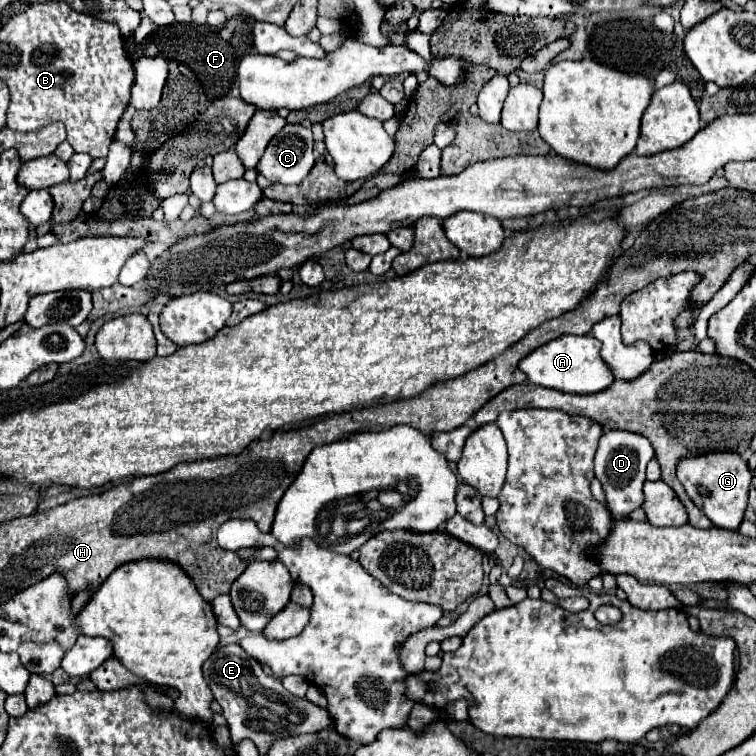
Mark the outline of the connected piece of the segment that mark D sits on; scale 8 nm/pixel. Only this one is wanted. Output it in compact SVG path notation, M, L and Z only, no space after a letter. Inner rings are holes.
M608 431L602 435L600 447L596 451L594 467L596 467L596 477L600 479L606 495L608 511L614 521L630 519L630 513L644 503L644 493L642 493L642 485L646 481L644 471L652 457L654 457L654 449L648 443L648 439L644 439L642 435L634 435L630 431Z

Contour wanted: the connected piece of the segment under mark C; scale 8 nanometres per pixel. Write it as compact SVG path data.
M286 125L272 137L256 169L272 183L294 185L304 181L314 163L312 131L302 125Z

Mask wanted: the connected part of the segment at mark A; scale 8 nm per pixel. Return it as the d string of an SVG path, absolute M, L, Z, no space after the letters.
M588 333L582 337L576 335L562 335L538 349L534 349L528 357L524 357L518 365L526 375L528 381L534 385L542 385L548 389L574 393L574 395L592 395L608 389L614 381L612 371L600 357L600 341Z

